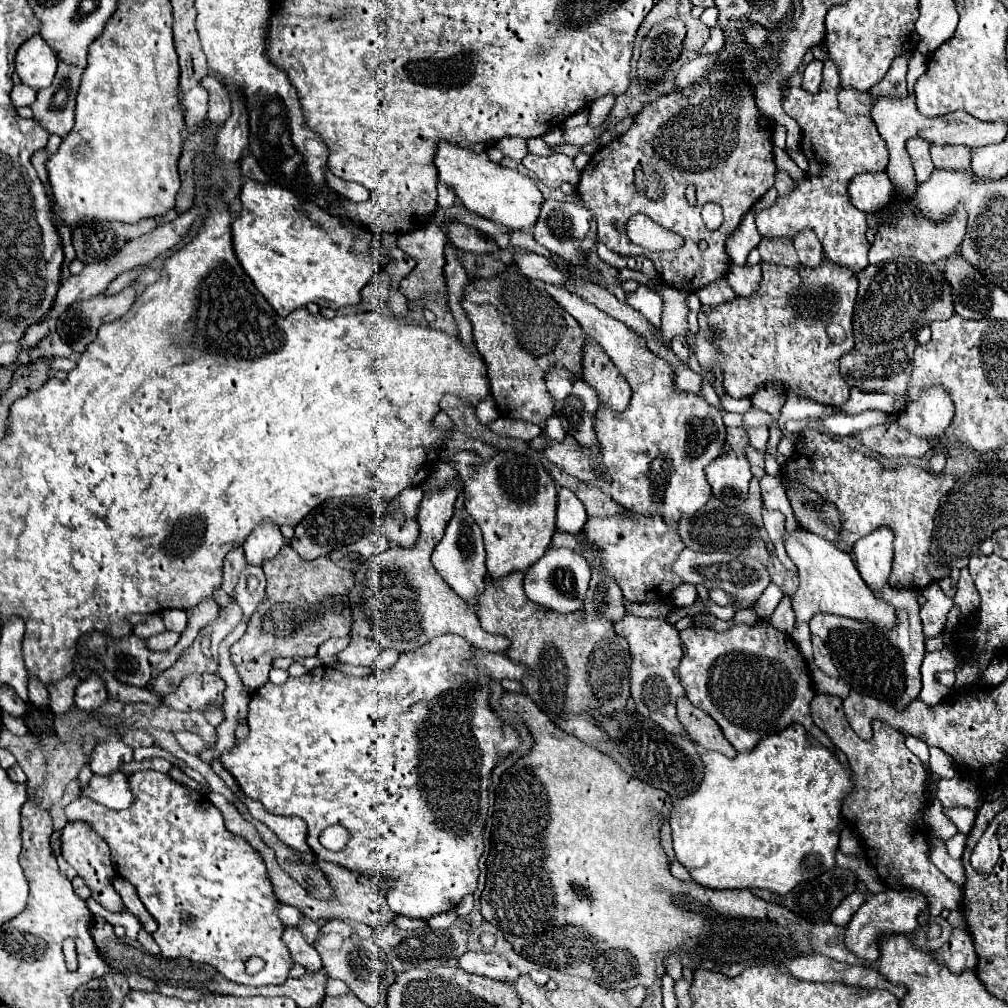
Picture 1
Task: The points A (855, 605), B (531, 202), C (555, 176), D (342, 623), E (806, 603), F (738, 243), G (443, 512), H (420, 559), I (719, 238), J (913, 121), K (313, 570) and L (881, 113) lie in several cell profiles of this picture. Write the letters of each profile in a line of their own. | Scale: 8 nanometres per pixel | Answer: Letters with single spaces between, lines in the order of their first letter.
A E
B
C
D K
F
G H
I
J L

